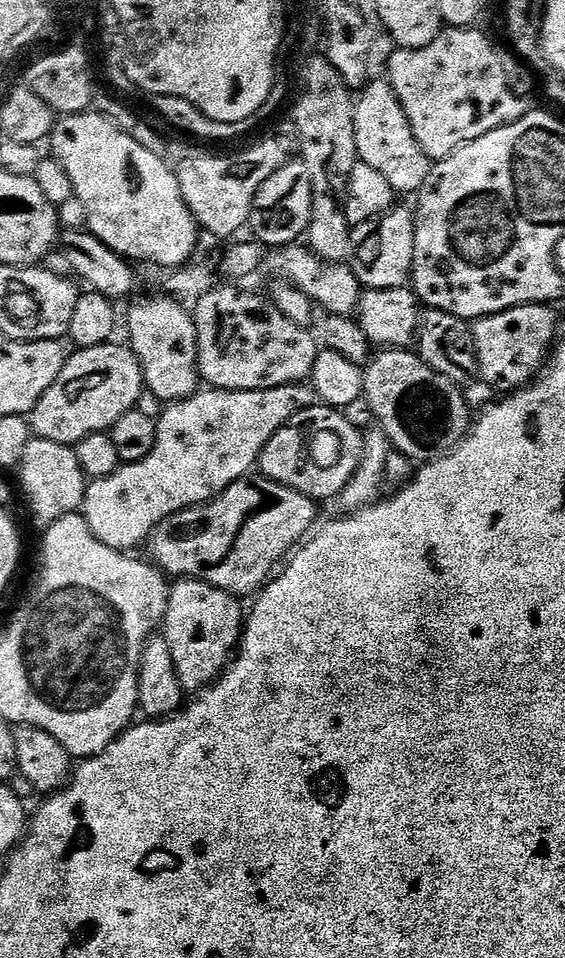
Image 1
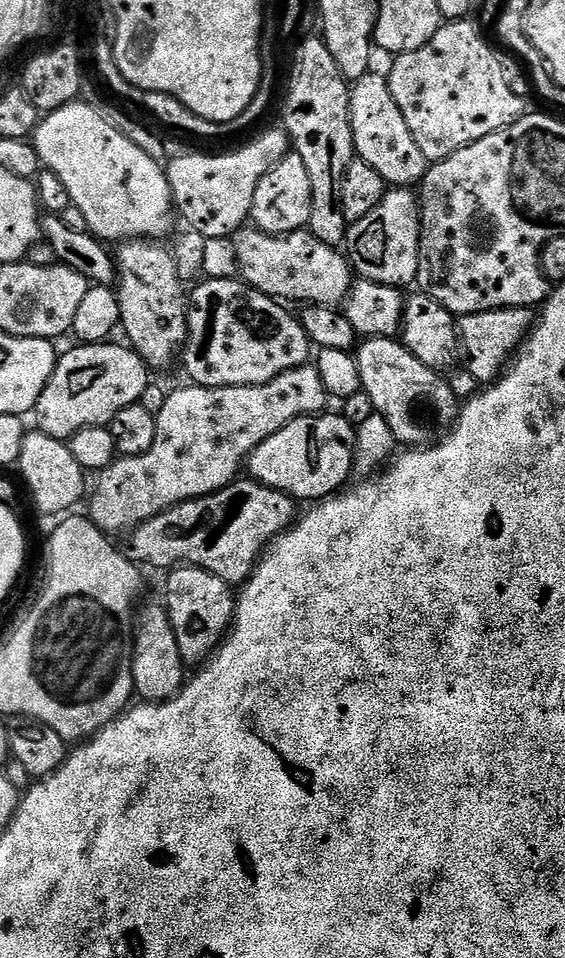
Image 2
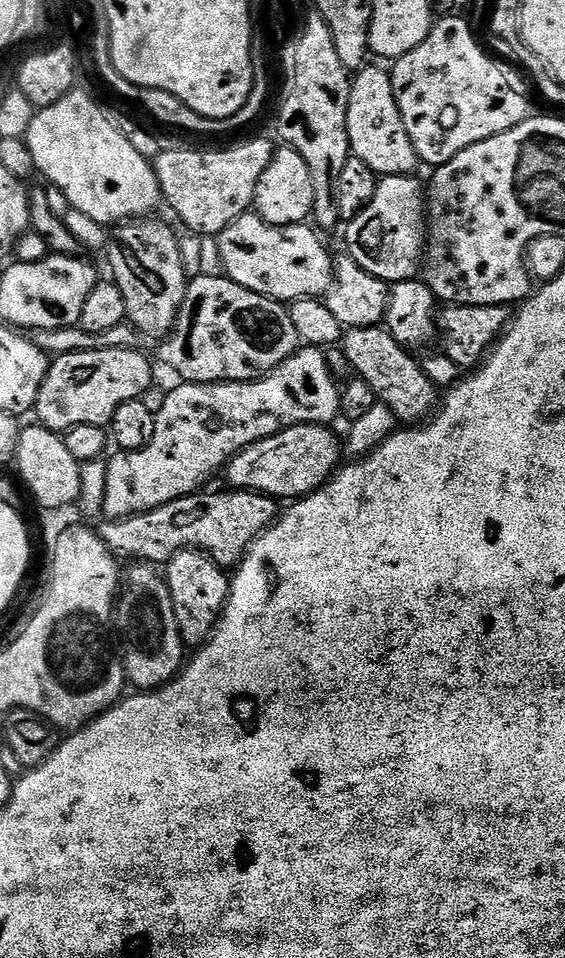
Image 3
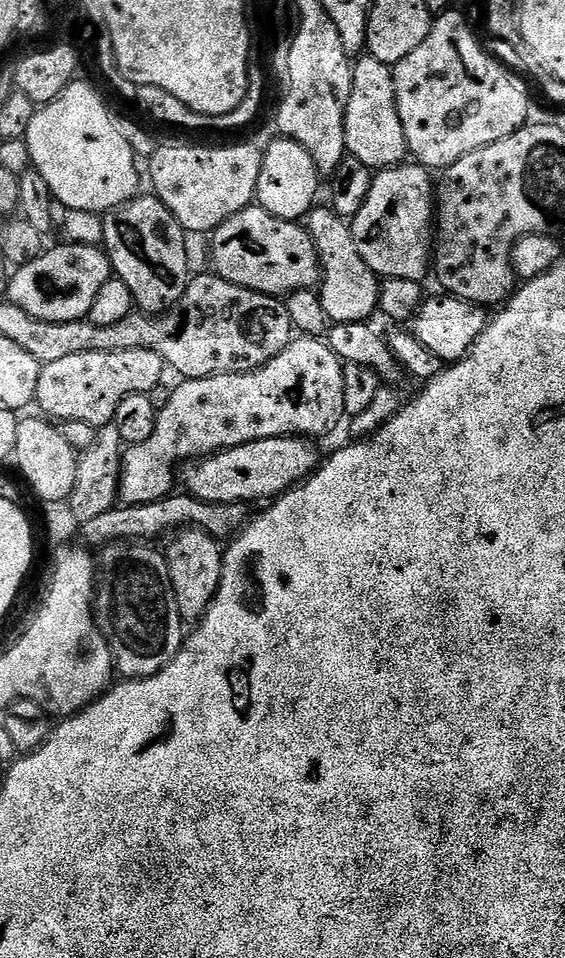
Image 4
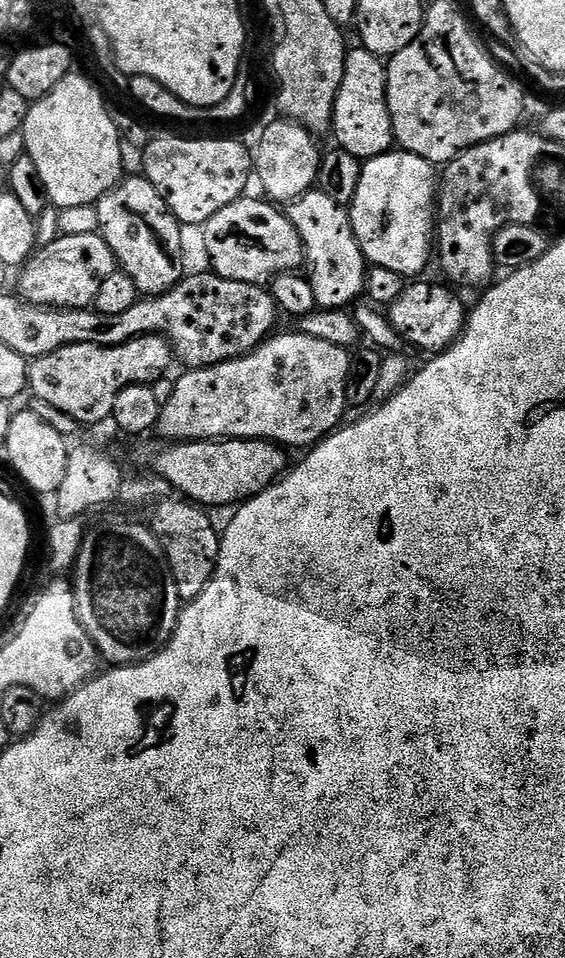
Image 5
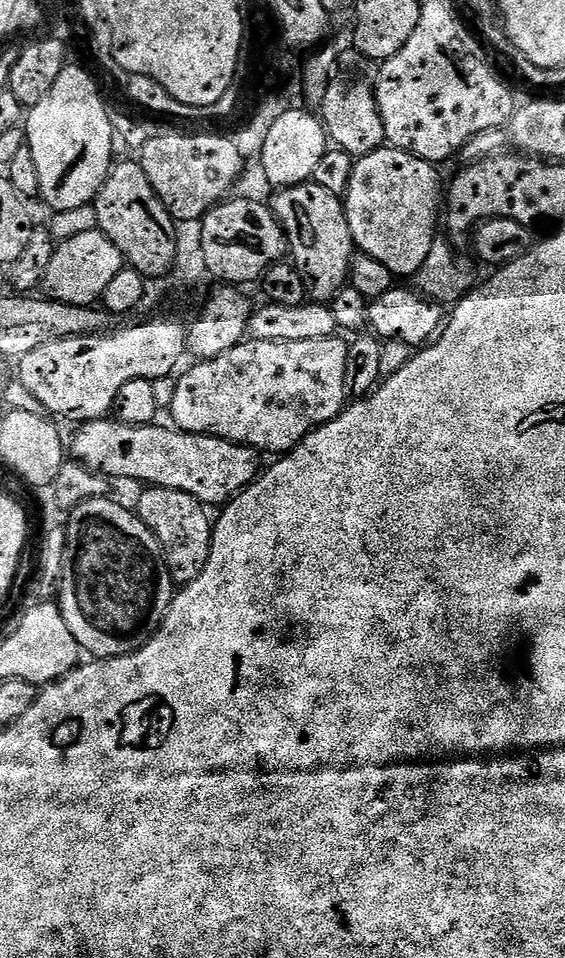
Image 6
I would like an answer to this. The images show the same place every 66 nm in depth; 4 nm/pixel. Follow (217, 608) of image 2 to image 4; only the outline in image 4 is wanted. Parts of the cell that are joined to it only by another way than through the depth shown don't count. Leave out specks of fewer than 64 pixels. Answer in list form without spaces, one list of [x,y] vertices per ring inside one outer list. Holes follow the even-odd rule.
[[[199,526],[181,527],[172,538],[168,548],[166,547],[166,555],[170,582],[174,586],[174,598],[178,598],[180,617],[186,622],[196,622],[204,615],[220,588],[225,549],[217,537],[211,536]]]

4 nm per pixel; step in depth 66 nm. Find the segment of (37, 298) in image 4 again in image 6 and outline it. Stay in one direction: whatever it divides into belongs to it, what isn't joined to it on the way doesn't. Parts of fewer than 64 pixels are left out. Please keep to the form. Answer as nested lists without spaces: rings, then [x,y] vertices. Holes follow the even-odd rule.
[[[99,230],[83,232],[69,240],[61,240],[55,245],[55,252],[46,267],[42,283],[43,290],[53,300],[61,300],[67,304],[95,305],[103,297],[106,286],[116,277],[118,270],[126,266],[122,250],[106,238]]]

